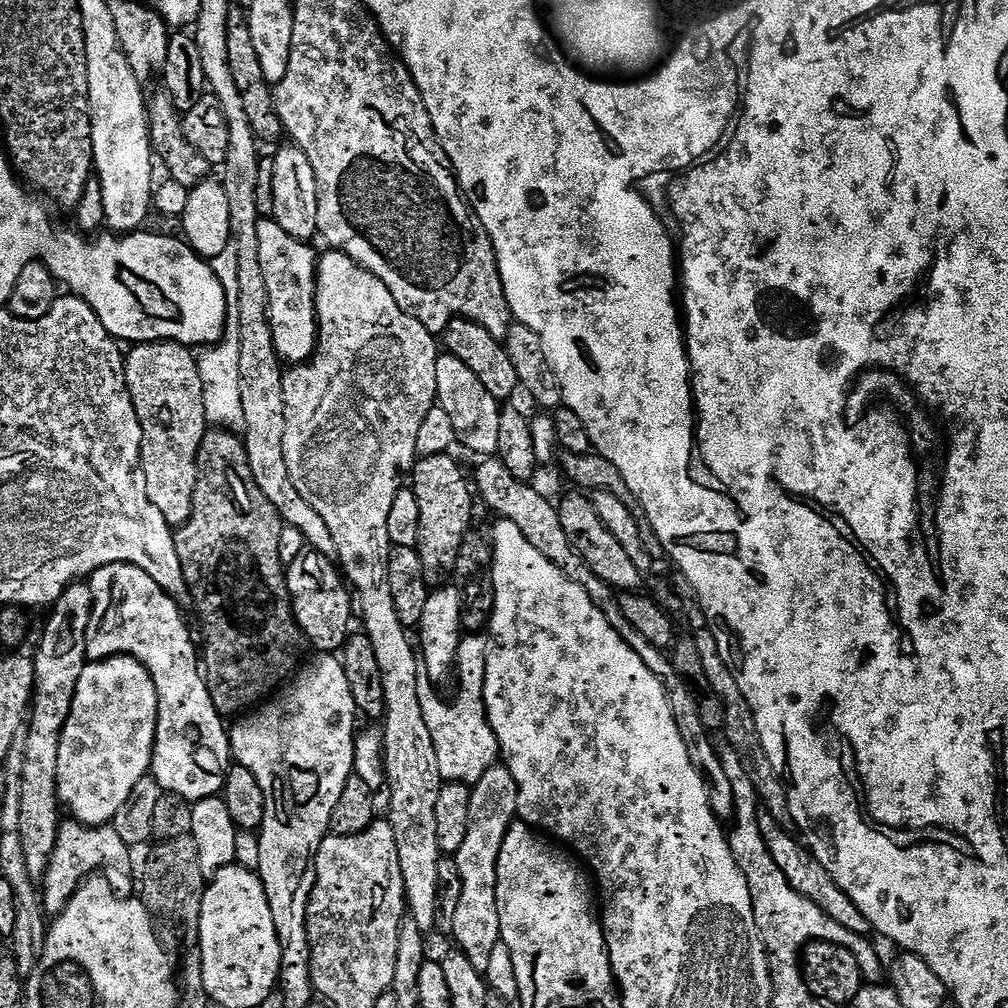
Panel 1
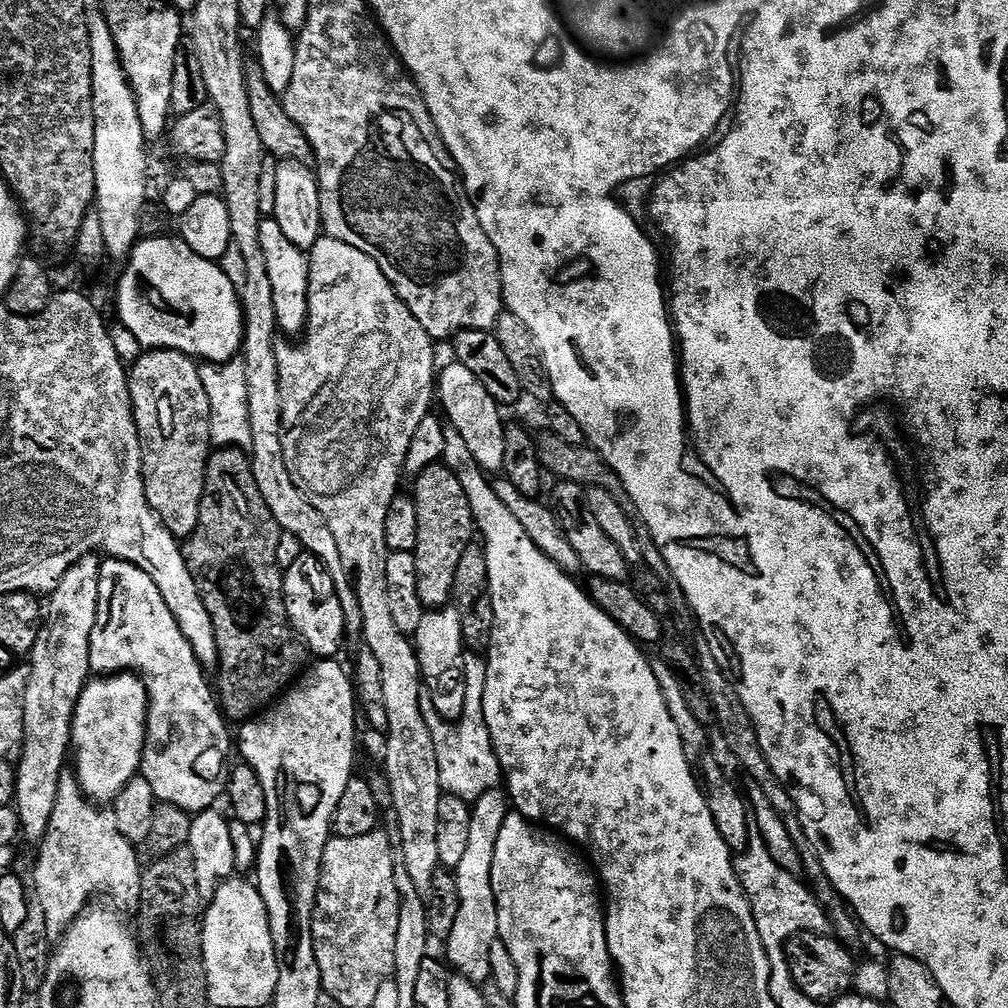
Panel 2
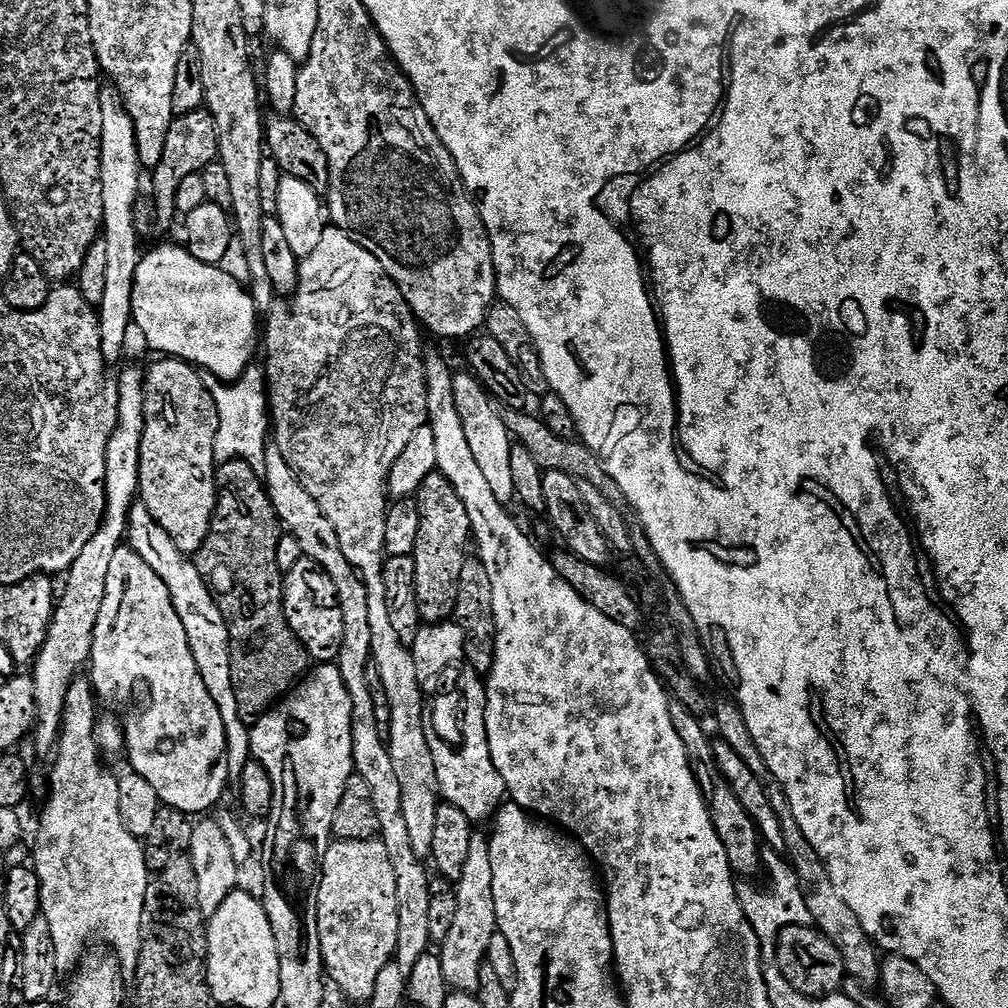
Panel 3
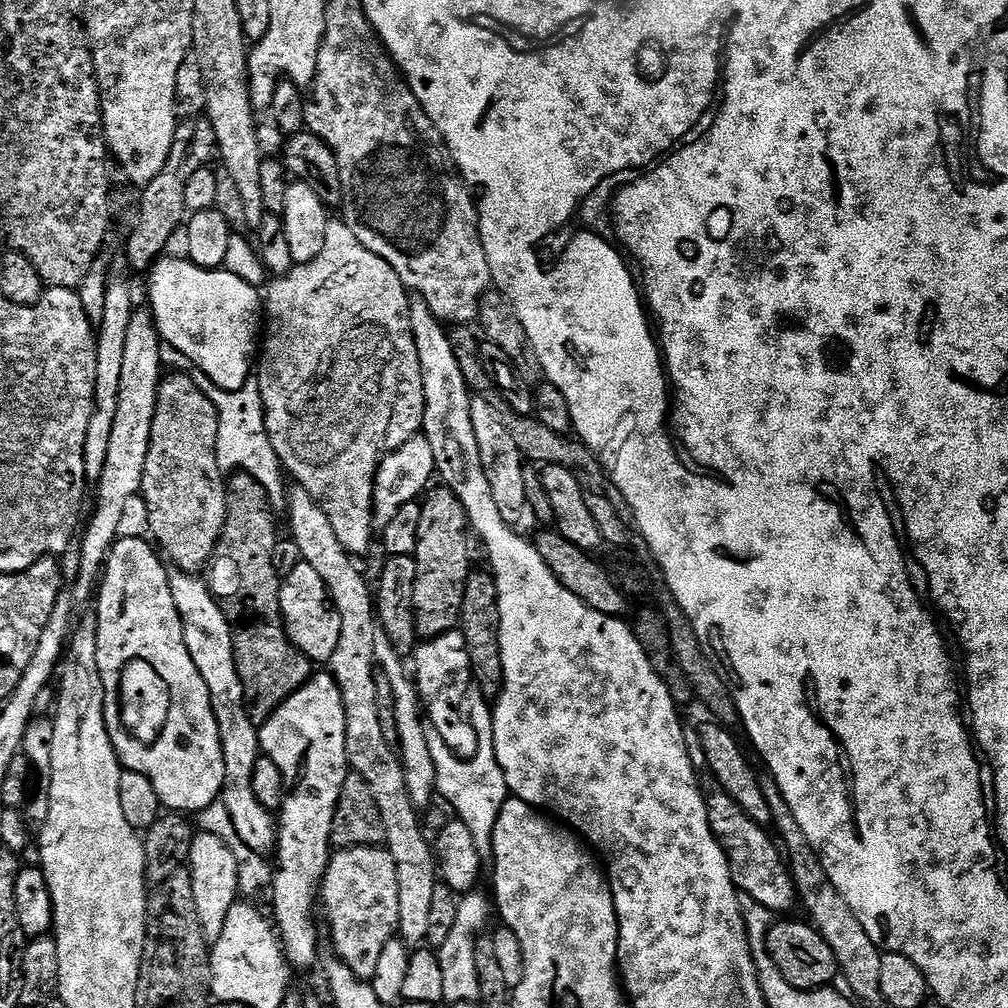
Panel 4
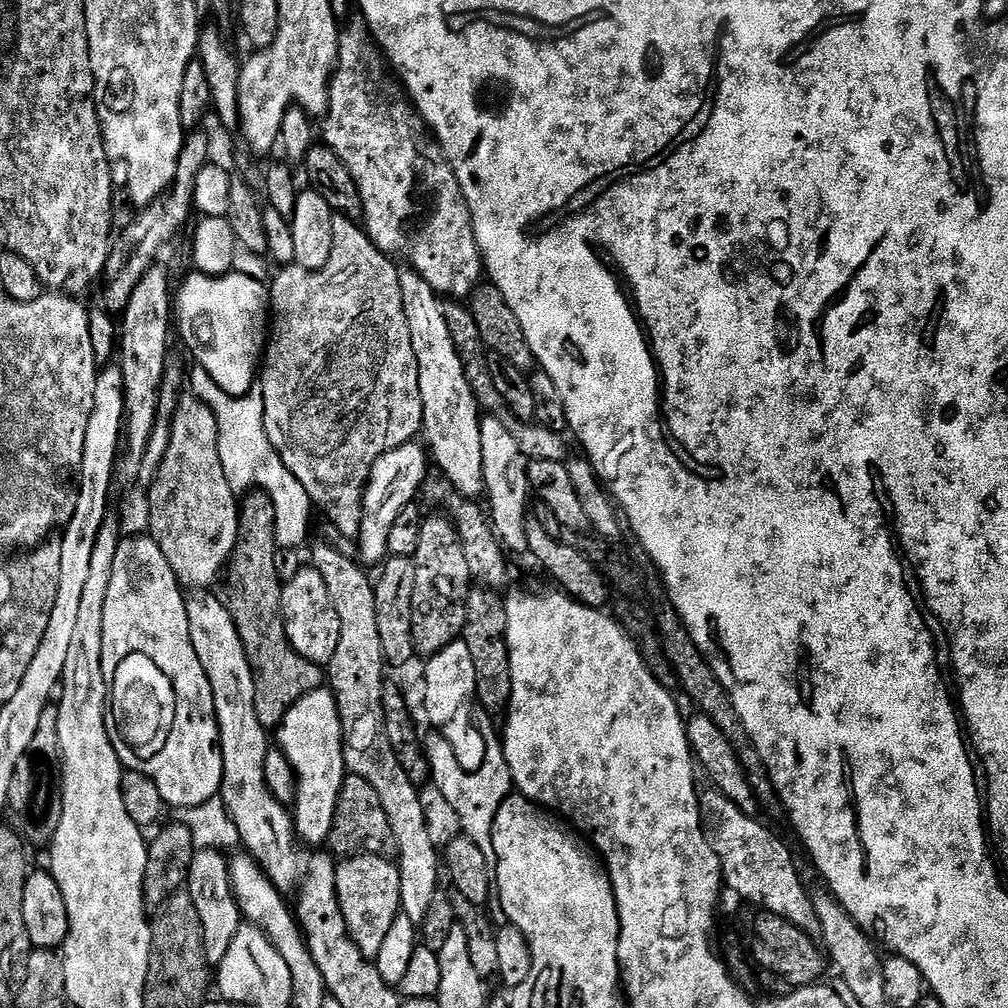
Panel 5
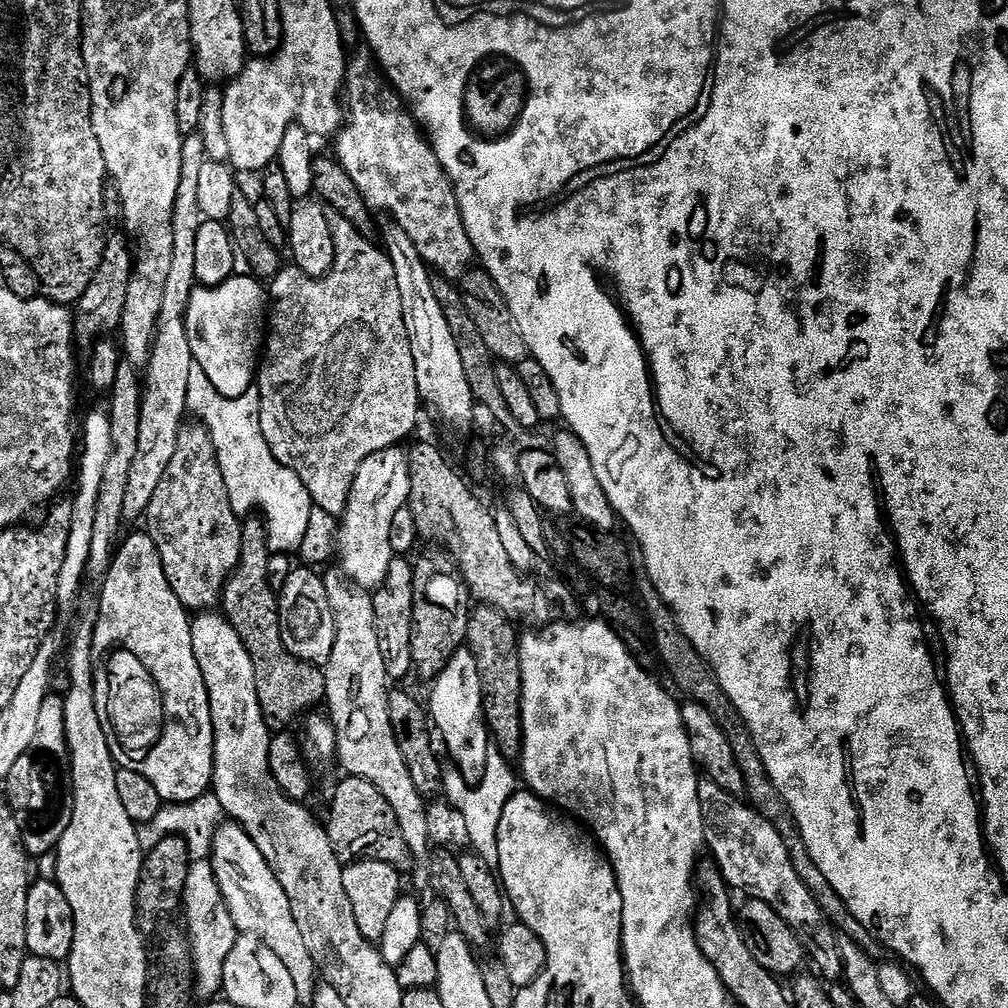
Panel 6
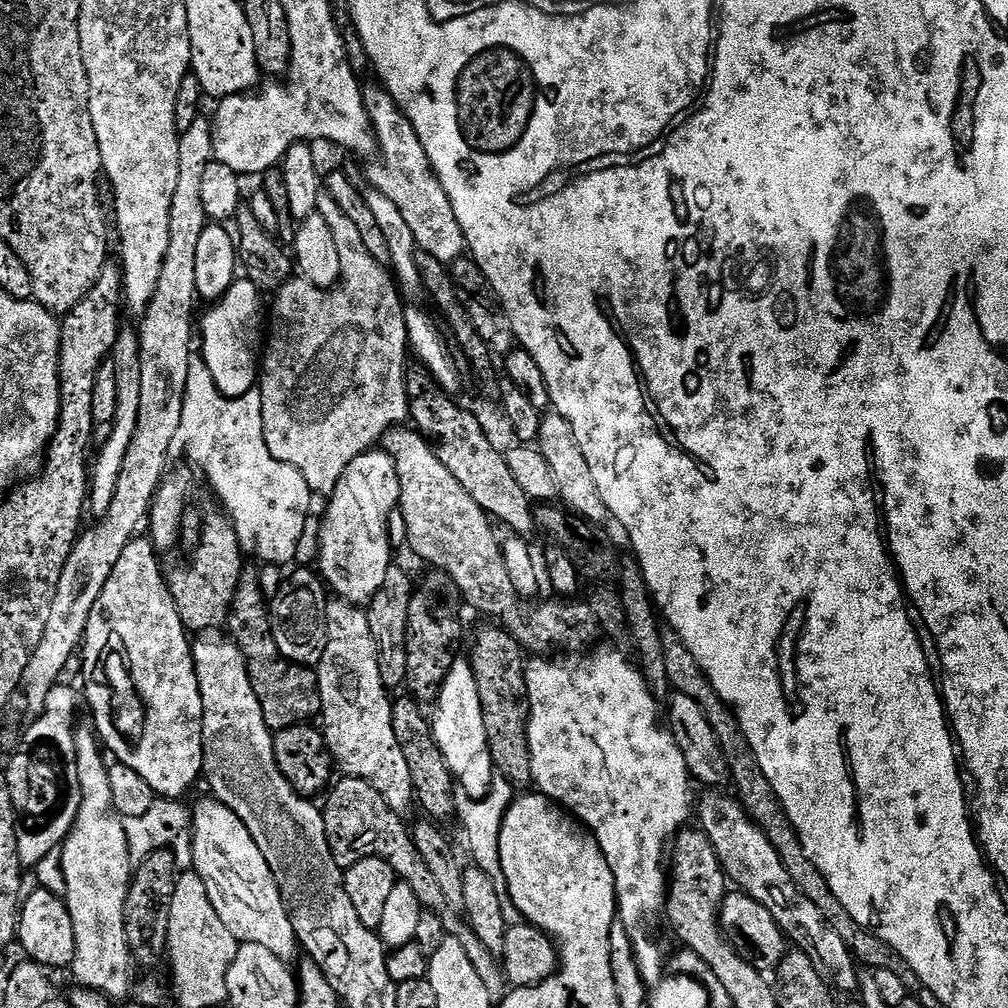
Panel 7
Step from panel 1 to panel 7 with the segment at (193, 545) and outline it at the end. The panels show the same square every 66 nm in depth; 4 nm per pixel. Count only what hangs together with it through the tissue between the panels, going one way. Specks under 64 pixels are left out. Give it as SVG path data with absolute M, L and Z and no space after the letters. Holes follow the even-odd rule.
M245 578L240 581L226 628L232 631L232 643L238 646L238 650L242 650L242 658L246 658L246 670L250 674L254 694L258 694L266 726L272 733L292 728L295 724L309 723L313 719L311 716L321 715L320 683L316 673L307 664L290 662L290 658L278 650L278 642L274 642L272 633L270 600L260 589L259 579Z

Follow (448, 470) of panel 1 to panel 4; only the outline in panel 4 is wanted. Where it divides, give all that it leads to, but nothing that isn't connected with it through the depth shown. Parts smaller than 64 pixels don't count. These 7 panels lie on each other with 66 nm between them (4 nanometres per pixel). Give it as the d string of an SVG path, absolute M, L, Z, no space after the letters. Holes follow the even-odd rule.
M443 486L429 487L427 496L428 501L420 504L422 519L418 521L415 555L418 578L414 582L414 610L417 637L433 640L435 636L457 631L468 573L473 571L474 564L468 561L470 529L462 502L458 502L453 492Z

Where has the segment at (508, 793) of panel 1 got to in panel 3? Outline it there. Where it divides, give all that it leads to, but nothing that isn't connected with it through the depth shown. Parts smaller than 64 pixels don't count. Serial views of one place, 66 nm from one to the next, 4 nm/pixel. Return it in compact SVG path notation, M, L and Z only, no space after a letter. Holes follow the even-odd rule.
M473 835L470 842L470 855L466 866L462 866L462 878L455 881L458 911L454 917L454 927L450 930L446 942L439 945L438 955L442 962L442 971L446 973L446 982L454 992L479 993L482 966L488 958L490 938L498 934L496 915L494 914L494 870L490 870L490 850L488 836Z

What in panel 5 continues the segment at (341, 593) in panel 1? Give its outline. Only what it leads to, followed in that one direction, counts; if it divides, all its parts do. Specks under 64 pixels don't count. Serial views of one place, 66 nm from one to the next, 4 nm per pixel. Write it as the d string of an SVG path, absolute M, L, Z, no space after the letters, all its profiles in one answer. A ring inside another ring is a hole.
M280 550L274 558L274 570L281 581L286 582L280 593L280 613L284 619L286 638L293 650L302 654L302 658L326 666L334 658L334 650L338 650L338 610L334 610L334 602L330 602L326 581L319 570L311 566L300 568L300 560L296 556L295 551Z

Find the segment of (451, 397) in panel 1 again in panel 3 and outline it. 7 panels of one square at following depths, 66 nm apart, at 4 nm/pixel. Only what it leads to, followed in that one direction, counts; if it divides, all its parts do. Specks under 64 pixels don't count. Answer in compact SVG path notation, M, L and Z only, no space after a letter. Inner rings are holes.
M464 370L454 375L454 406L458 406L458 415L462 418L462 430L466 430L466 439L474 459L487 478L498 502L506 506L517 499L514 490L514 477L510 467L510 450L514 443L513 436L508 432L500 417L501 409L495 400L489 396L486 389L480 385L471 372Z

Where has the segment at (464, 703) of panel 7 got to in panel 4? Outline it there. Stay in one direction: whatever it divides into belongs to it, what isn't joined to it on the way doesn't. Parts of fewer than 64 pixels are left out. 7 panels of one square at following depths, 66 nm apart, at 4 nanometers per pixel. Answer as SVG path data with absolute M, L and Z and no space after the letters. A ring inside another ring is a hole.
M457 630L435 636L433 640L424 640L414 653L415 660L414 683L420 693L431 727L438 734L442 734L446 746L450 746L453 754L461 760L469 760L478 750L478 740L475 730L472 729L471 723L462 711L466 704L466 697L469 695L467 694L468 684L470 688L473 683L466 638Z

